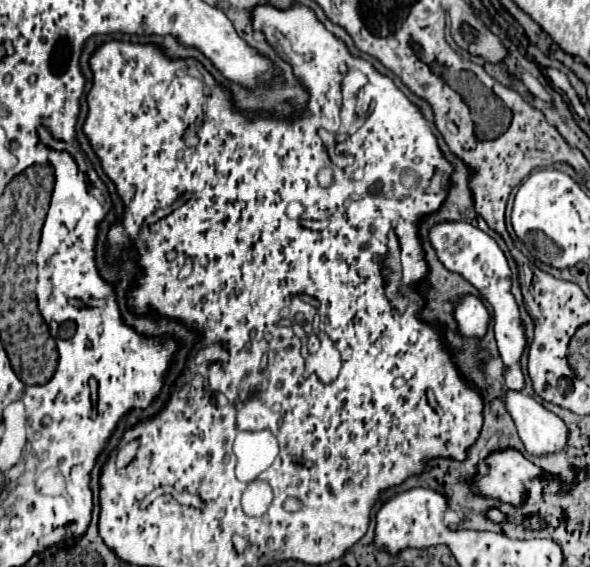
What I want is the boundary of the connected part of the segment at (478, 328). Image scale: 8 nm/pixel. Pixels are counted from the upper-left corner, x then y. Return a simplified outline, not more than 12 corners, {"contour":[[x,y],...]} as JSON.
{"contour":[[463,294],[453,318],[463,338],[483,338],[491,314],[481,298]]}

